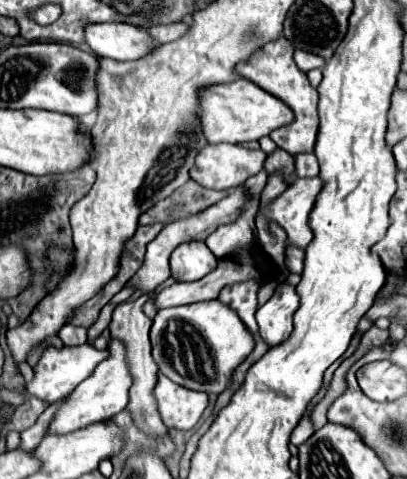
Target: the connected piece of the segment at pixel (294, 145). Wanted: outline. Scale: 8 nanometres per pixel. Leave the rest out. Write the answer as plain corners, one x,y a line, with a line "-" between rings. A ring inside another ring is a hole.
281,37
277,41
267,43
263,47
263,51
257,51
249,61
239,63
237,71
241,77
257,83
261,89
279,97
281,101
285,101
293,109
295,121
291,125
285,125
285,127
273,131
269,137
277,143
277,147
285,149
291,155
297,155
297,153
313,153
313,147
317,141
319,117
317,117
317,89
309,85
307,75
295,65
293,51
295,51
293,43
287,41
285,37

